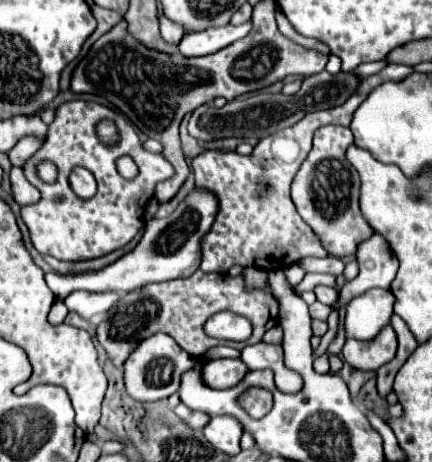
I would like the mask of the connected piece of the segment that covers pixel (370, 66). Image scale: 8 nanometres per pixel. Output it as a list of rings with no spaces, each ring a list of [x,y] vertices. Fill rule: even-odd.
[[[377,61],[377,63],[363,63],[361,67],[357,67],[353,73],[357,73],[359,77],[369,77],[373,73],[379,73],[385,65],[389,65],[387,61]]]

